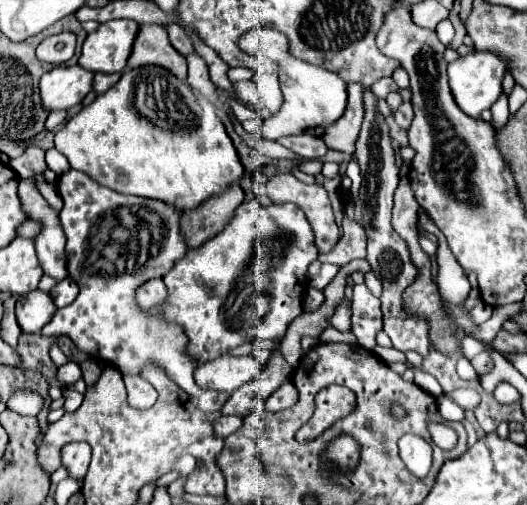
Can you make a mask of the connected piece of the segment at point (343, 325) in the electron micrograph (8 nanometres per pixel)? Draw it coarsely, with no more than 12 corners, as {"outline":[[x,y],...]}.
{"outline":[[344,298],[331,324],[340,332],[351,330],[351,302]]}

